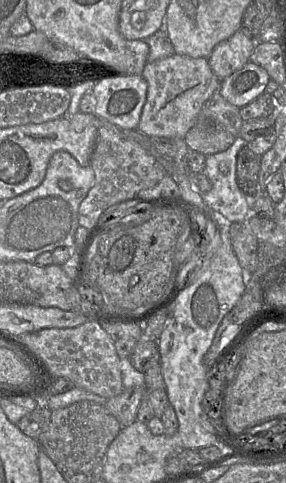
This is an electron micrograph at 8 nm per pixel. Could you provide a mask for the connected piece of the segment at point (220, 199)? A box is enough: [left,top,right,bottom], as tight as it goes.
[201,136,250,223]

